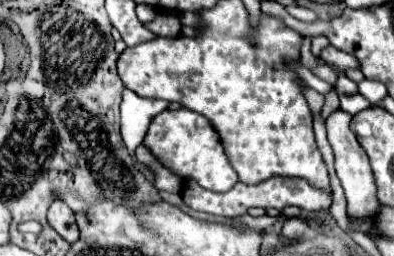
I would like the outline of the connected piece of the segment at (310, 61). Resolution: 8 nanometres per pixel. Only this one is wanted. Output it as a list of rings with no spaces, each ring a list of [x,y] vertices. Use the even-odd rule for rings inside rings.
[[[307,36],[304,38],[302,47],[301,47],[301,63],[312,70],[315,66],[323,65],[324,62],[315,57],[311,52],[311,40],[313,37]]]

